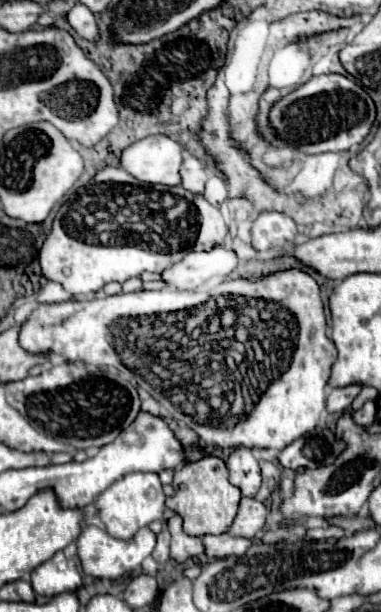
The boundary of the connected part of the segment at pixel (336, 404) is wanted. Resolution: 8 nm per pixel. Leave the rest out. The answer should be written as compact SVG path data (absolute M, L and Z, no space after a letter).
M358 385L342 387L342 389L332 389L326 397L326 409L328 413L344 413L350 409L354 397L360 393Z

